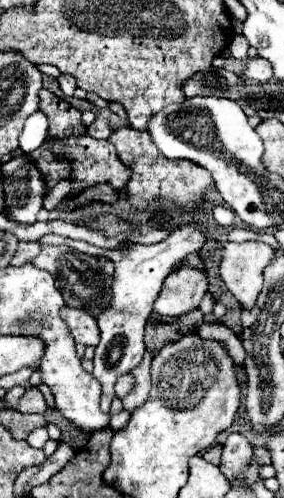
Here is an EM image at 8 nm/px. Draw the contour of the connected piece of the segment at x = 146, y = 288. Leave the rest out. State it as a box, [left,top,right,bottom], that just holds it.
[38,224,209,414]

